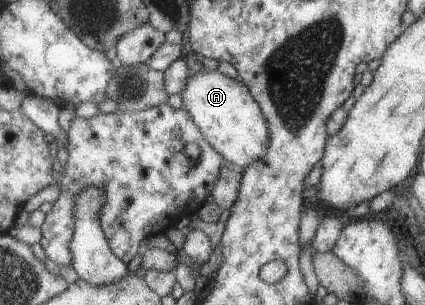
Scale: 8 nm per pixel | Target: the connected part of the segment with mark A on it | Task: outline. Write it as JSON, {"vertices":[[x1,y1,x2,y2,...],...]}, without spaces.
{"vertices":[[203,69,189,81,182,98,183,106,190,112,200,131,209,139,214,148,226,158,226,161,232,162,237,168,244,170,250,164,254,164,260,158,265,157,266,150,269,149,268,124,262,115,262,108,254,99,249,87,242,80,228,78,228,76,224,76,222,72,217,70]]}

